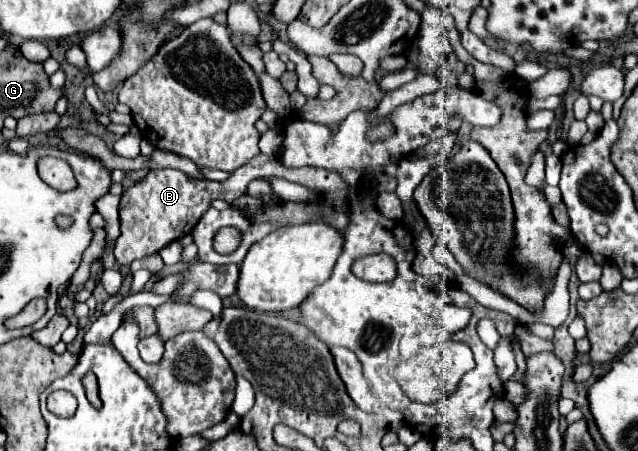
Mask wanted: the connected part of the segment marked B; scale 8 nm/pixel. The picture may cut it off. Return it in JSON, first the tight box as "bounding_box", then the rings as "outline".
{"bounding_box":[114,155,348,265],"outline":[[[256,155],[246,165],[236,169],[232,177],[224,183],[214,181],[194,181],[186,173],[178,169],[152,169],[142,181],[134,183],[122,193],[120,201],[120,237],[116,239],[114,257],[120,265],[130,265],[134,259],[148,257],[152,253],[158,253],[162,247],[172,243],[174,239],[180,239],[186,233],[192,233],[200,217],[210,209],[210,203],[214,199],[224,199],[232,203],[234,199],[242,197],[246,193],[246,187],[252,179],[258,177],[284,177],[291,182],[306,186],[311,190],[336,191],[348,188],[343,179],[335,172],[320,168],[303,167],[290,169],[280,165],[278,159],[270,155]]]}

